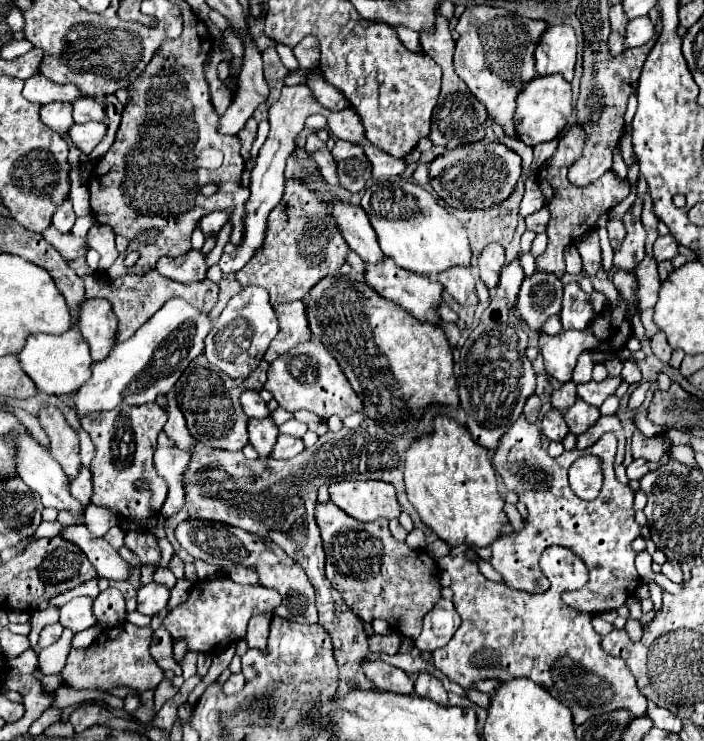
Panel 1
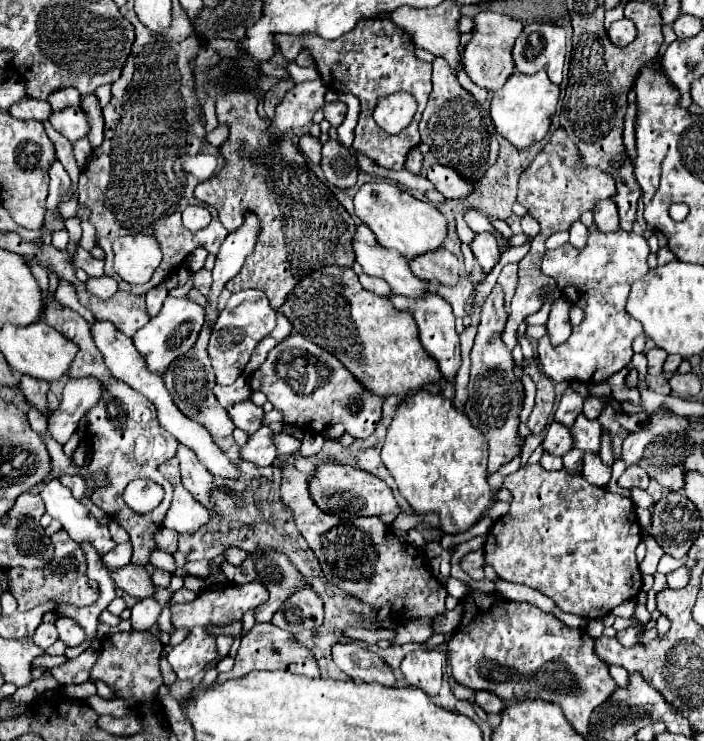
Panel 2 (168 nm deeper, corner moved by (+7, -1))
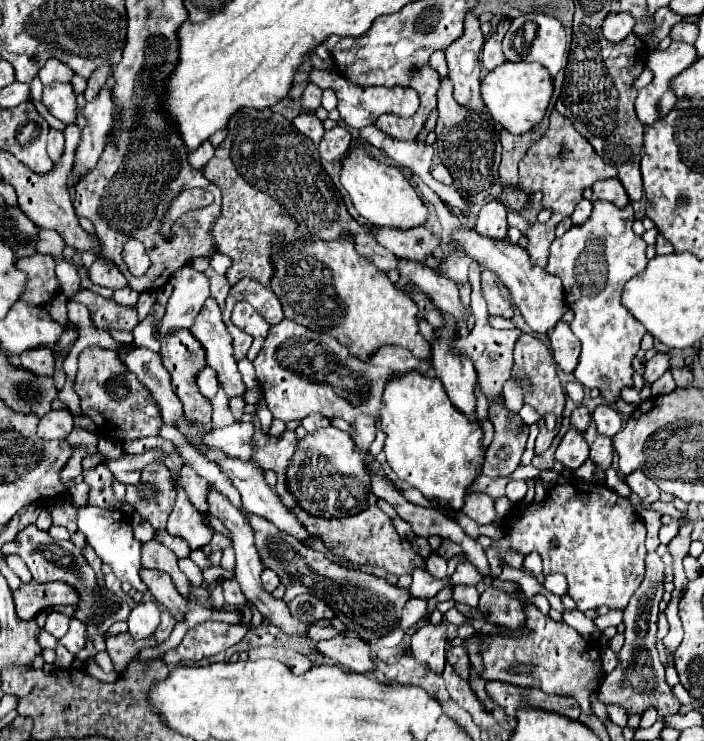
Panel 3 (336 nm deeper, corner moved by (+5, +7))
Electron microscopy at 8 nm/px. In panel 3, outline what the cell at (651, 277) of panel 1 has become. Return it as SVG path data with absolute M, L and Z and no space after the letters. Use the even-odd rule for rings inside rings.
M595 202L591 218L583 226L571 226L549 248L547 272L563 280L567 306L575 312L573 334L581 340L575 380L585 388L597 388L613 404L621 388L633 386L631 362L639 352L643 324L621 304L625 282L647 266L647 244L633 232L633 208L615 208L609 202Z

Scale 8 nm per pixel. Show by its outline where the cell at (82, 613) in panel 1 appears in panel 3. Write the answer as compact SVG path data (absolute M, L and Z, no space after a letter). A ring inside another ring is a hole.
M71 618L71 624L69 624L69 630L67 630L67 634L59 640L69 652L79 652L81 648L83 648L83 644L85 644L85 640L87 640L87 626L81 622L81 620L77 620L77 618Z

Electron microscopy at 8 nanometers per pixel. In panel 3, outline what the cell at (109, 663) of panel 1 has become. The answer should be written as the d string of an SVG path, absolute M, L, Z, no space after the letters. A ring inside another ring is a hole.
M129 632L109 636L107 638L107 654L115 666L115 672L121 674L129 666L129 662L137 656L137 652L147 648L147 644L149 644L149 648L155 648L157 646L155 636L149 636L145 640L135 640Z

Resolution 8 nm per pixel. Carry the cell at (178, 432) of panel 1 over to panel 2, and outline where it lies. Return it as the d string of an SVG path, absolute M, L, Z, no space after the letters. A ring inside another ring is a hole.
M179 446L177 460L181 464L181 480L183 480L183 486L195 496L195 500L199 504L203 504L209 512L213 512L213 500L211 500L213 476L209 474L209 470L185 446Z

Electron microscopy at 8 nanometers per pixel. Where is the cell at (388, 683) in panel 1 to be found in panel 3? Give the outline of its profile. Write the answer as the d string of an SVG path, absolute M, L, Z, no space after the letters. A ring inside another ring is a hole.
M335 636L331 640L319 640L315 644L317 652L331 658L335 664L345 666L351 672L375 674L375 658L367 650L367 642L359 636Z

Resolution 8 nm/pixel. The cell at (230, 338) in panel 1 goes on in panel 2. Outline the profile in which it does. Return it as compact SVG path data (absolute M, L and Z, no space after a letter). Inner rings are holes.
M241 290L229 298L225 310L221 310L217 324L211 330L207 348L217 384L233 384L243 374L243 368L247 366L249 356L253 354L259 340L275 328L275 318L277 312L269 306L269 300L261 290Z

